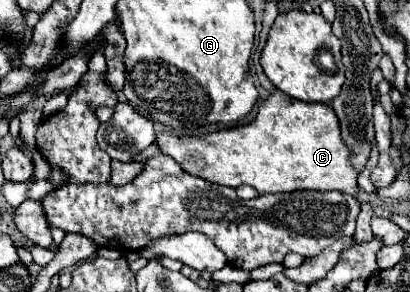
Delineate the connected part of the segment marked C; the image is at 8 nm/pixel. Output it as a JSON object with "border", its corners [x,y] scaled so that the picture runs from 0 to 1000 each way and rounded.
{"border":[[[671,312],[632,360],[632,387],[617,421],[573,435],[559,449],[529,449],[500,469],[432,469],[417,455],[398,455],[378,483],[393,517],[422,538],[446,586],[495,606],[529,634],[578,640],[578,634],[612,634],[632,661],[710,661],[724,647],[768,647],[768,654],[837,654],[841,668],[876,668],[871,586],[856,572],[856,517],[846,517],[827,414],[817,408],[817,380],[798,353],[739,353],[729,339],[710,339],[690,312]]]}

